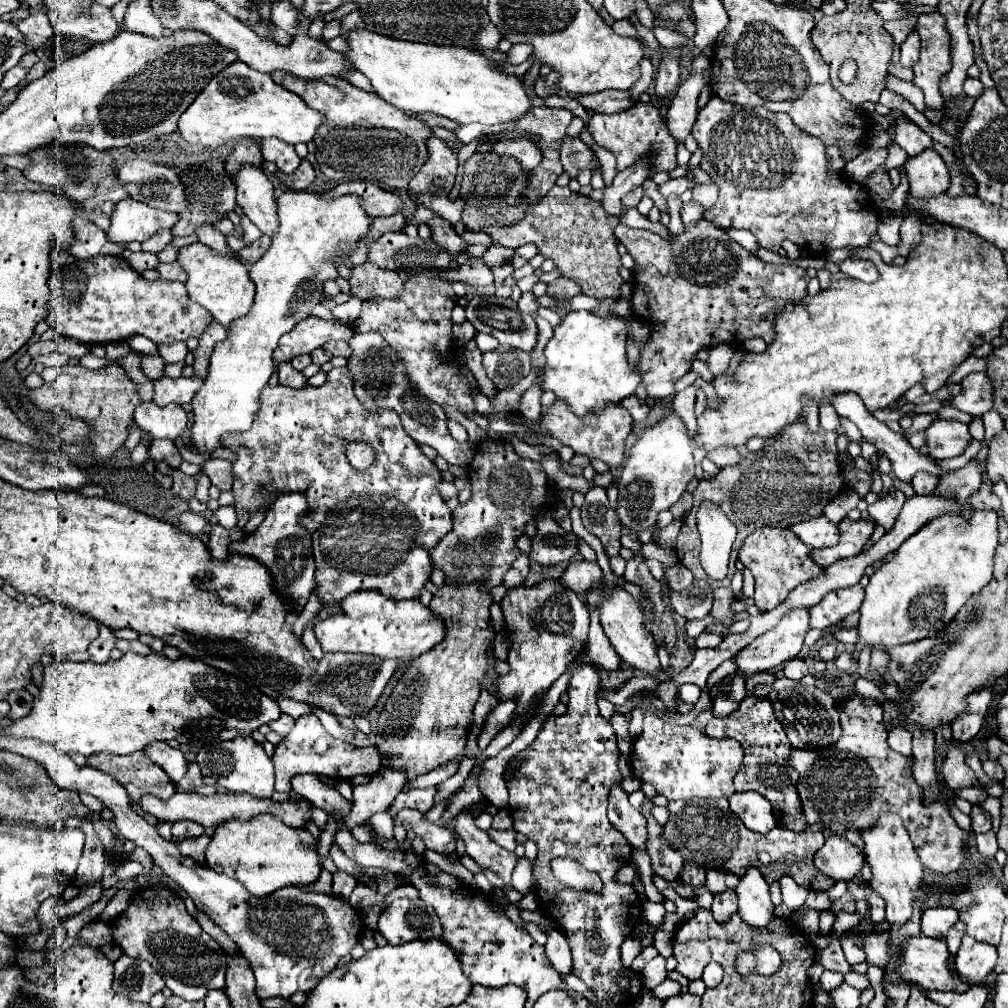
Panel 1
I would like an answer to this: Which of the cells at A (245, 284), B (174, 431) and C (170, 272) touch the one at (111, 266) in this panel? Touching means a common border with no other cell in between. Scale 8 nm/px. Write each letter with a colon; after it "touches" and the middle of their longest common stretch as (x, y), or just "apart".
A: touches (195, 301)
B: apart
C: touches (172, 280)

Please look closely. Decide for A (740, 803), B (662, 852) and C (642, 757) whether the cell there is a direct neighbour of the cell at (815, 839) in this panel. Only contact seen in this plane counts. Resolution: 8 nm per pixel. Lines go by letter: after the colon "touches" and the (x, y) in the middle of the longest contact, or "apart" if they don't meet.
A: touches (743, 822)
B: touches (669, 846)
C: touches (699, 798)

